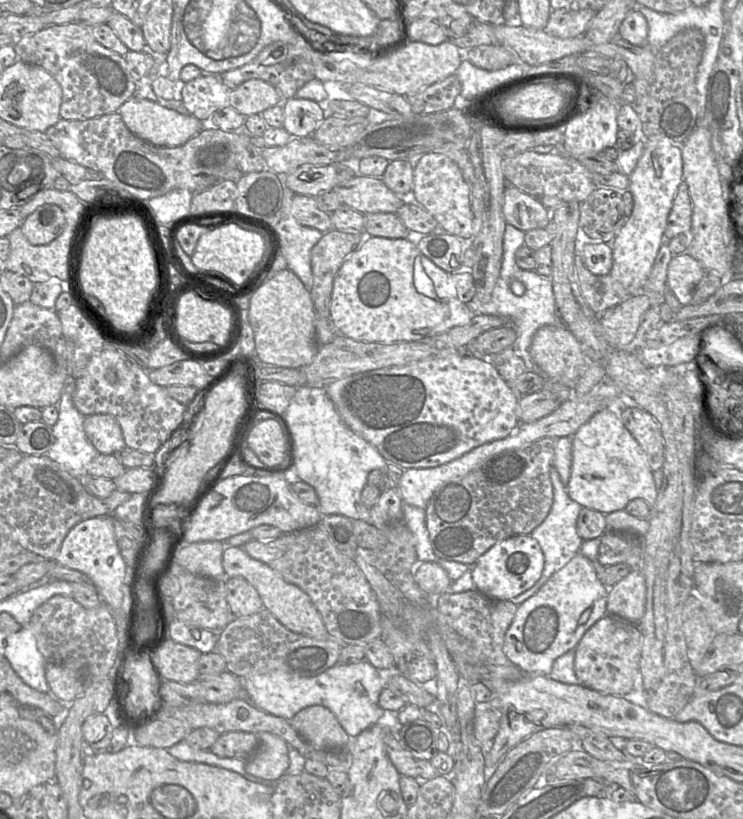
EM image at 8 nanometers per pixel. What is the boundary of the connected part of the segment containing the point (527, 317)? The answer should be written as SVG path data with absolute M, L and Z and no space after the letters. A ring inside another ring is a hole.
M507 224L503 239L503 262L501 267L500 277L492 292L491 300L487 303L477 302L471 307L475 314L495 315L510 319L513 323L513 328L517 332L517 340L513 349L523 359L526 371L534 372L548 379L547 375L535 362L531 346L534 335L543 326L547 325L562 325L562 321L558 315L555 303L552 281L550 277L543 277L534 270L524 270L516 263L516 252L524 245L525 232ZM519 280L525 286L525 293L522 296L515 295L510 289L510 281Z

